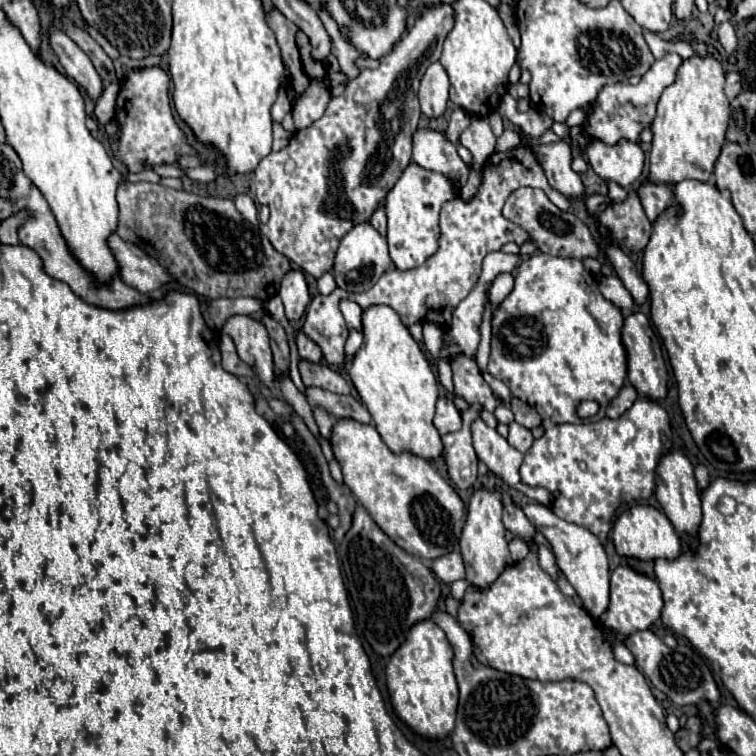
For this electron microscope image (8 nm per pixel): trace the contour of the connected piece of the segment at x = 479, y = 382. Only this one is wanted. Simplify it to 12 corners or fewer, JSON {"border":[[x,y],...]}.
{"border":[[456,357],[456,397],[494,411],[500,401],[482,379],[474,359]]}

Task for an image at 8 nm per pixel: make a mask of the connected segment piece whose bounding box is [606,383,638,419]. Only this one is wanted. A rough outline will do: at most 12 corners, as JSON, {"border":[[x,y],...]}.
{"border":[[630,383],[618,391],[606,415],[618,419],[638,399]]}

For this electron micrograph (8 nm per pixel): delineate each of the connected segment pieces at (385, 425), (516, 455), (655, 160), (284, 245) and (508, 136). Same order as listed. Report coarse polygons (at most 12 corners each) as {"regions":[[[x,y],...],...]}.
{"regions":[[[388,305],[348,375],[384,443],[442,457],[438,385]],[[480,417],[470,425],[480,461],[506,485],[530,499],[536,489],[520,483],[524,459]],[[712,53],[664,89],[650,179],[710,181],[730,103]],[[436,5],[254,171],[262,233],[318,279],[412,157]],[[504,129],[494,151],[510,151],[520,145],[516,131]]]}

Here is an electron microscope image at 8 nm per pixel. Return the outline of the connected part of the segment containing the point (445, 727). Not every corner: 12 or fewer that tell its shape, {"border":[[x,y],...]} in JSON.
{"border":[[424,619],[386,665],[398,717],[454,729],[458,685],[444,631]]}

